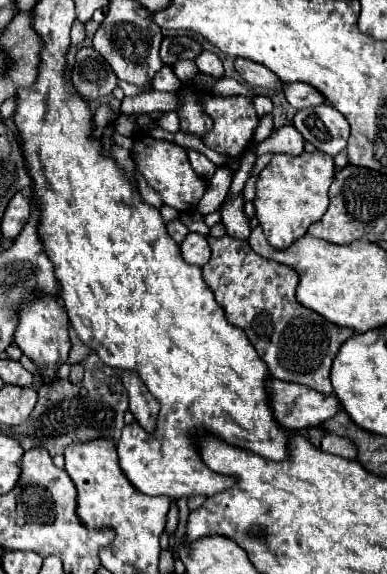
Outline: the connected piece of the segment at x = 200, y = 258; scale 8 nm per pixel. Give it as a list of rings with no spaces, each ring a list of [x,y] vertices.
[[[187,234],[187,238],[181,242],[181,254],[187,264],[203,266],[211,258],[211,250],[207,244],[207,238],[201,234]]]

